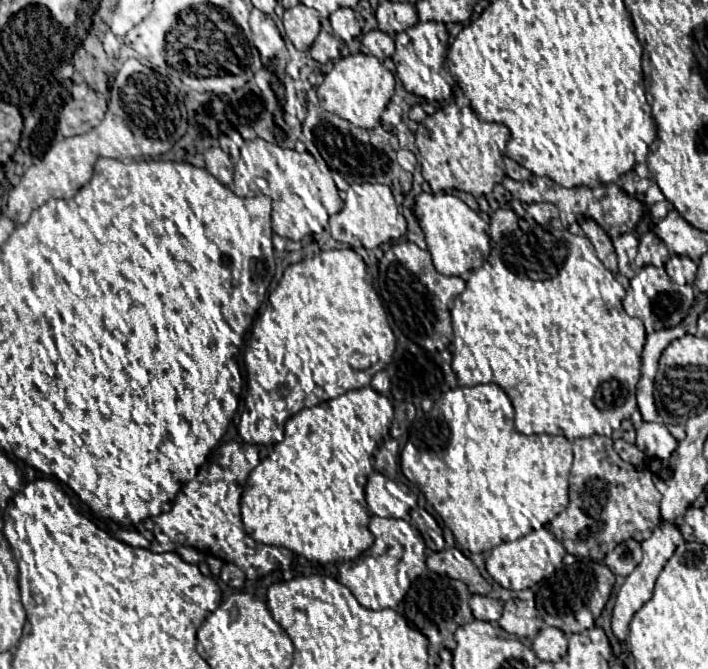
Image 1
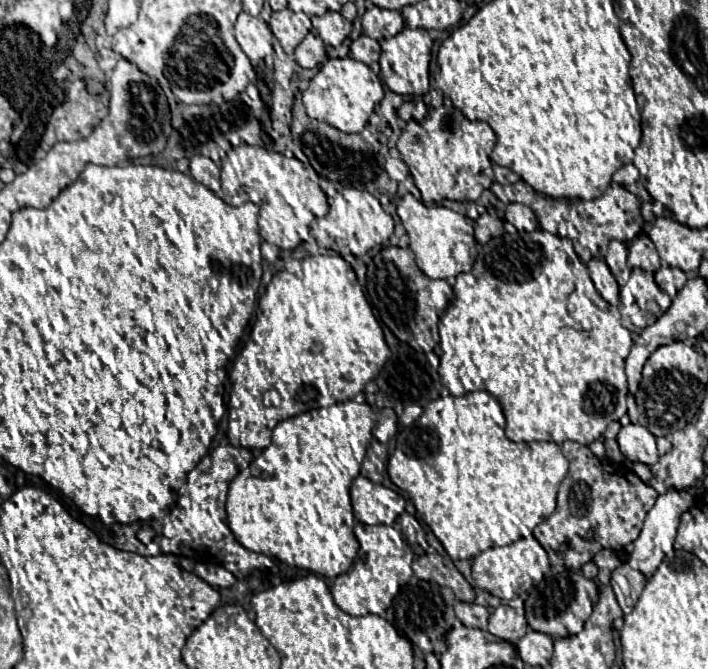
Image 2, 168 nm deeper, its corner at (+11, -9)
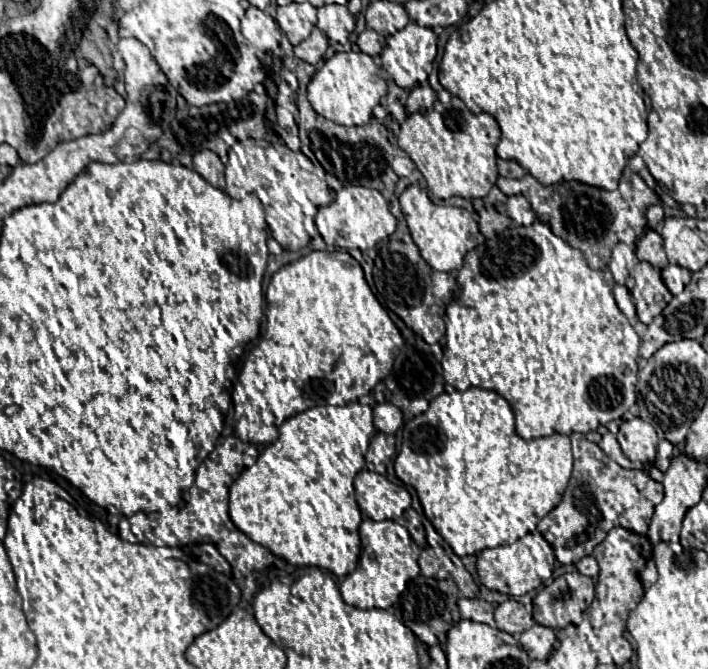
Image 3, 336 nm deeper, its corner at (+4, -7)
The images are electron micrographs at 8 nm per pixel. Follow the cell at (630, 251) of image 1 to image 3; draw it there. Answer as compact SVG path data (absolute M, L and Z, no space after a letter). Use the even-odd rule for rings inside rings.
M619 243L619 245L613 249L613 259L611 259L611 263L609 263L609 269L611 269L613 279L615 279L617 285L625 285L629 289L633 288L633 282L625 281L627 281L627 277L631 275L633 265L637 263L635 254L637 256L637 244L635 251L633 251L629 245L625 245L625 243Z

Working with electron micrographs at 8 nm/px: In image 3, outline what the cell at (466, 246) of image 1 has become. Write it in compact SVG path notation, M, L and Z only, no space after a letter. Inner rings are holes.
M409 185L399 195L399 203L401 203L401 211L405 215L407 227L411 231L411 237L421 251L421 257L437 271L461 269L465 253L486 241L486 238L479 231L477 221L471 217L469 211L465 211L461 207L435 205L427 197L427 191L419 189L419 185Z

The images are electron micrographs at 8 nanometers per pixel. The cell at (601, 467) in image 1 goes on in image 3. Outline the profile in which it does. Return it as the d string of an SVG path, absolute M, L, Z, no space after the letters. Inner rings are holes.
M573 433L571 445L575 467L571 481L563 493L563 501L537 525L545 541L553 547L557 561L563 565L577 563L585 555L591 555L595 545L599 545L605 533L615 525L645 535L655 505L663 501L661 483L653 481L641 469L623 469L613 459L609 459L597 443L589 443L583 433Z

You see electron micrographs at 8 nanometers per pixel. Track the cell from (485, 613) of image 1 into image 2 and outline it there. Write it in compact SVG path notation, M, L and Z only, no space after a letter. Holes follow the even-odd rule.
M456 601L454 603L454 611L456 617L466 625L466 627L476 627L476 629L486 629L488 623L488 609L478 605L478 603L464 603L464 601Z

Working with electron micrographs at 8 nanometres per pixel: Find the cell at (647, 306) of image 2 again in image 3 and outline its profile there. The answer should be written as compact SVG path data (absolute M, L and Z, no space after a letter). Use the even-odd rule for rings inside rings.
M641 261L635 271L635 287L641 295L641 299L637 299L637 315L641 317L643 323L651 323L653 317L657 317L665 305L671 301L671 293L665 287L661 273L657 269L653 269L649 263Z

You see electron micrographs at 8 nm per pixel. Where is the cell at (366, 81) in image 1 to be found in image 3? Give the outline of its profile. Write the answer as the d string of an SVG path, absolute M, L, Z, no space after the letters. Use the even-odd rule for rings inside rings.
M335 53L323 63L323 67L311 77L307 87L307 99L311 107L329 121L339 125L365 125L373 115L373 107L387 93L383 69L367 53Z

